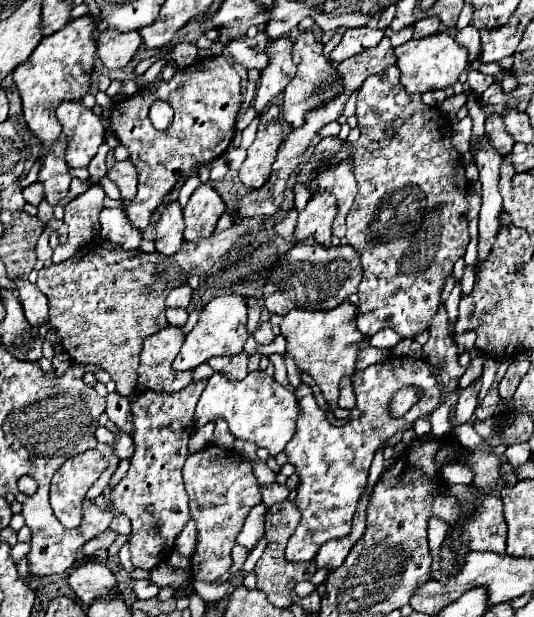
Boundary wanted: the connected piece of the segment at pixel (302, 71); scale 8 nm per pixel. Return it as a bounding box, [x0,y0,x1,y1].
[283,32,343,128]

